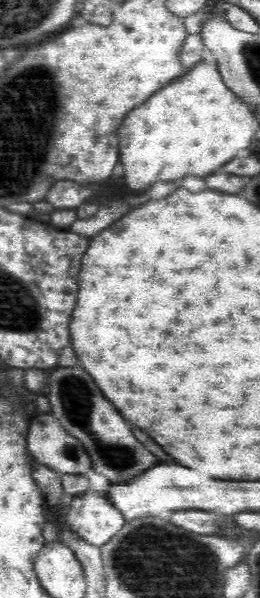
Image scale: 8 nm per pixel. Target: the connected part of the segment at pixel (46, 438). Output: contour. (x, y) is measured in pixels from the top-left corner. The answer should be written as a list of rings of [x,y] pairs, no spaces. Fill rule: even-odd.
[[[38,413],[30,421],[28,429],[27,448],[33,455],[33,458],[40,464],[58,471],[62,474],[82,474],[90,473],[92,465],[90,465],[88,453],[84,447],[64,430],[60,420],[56,419],[52,413]]]

